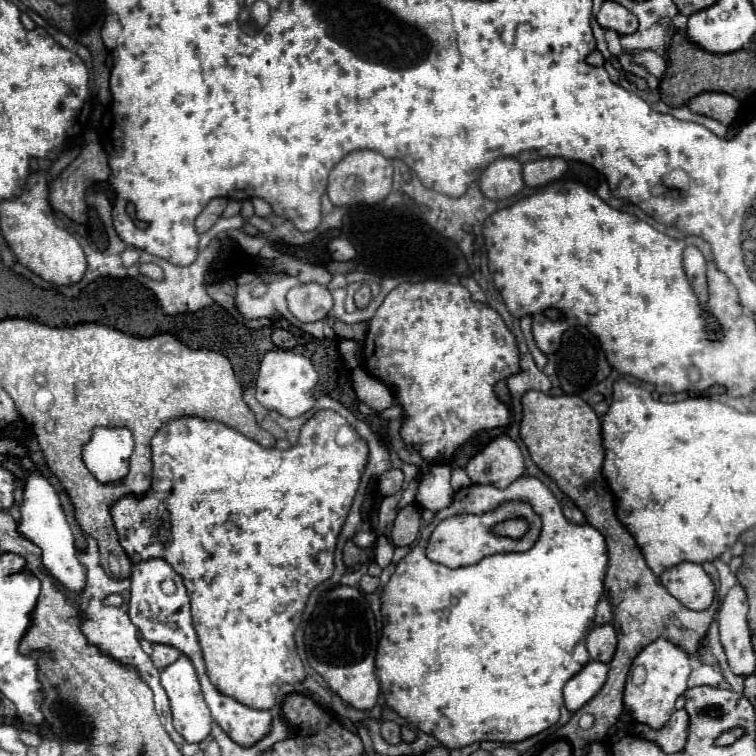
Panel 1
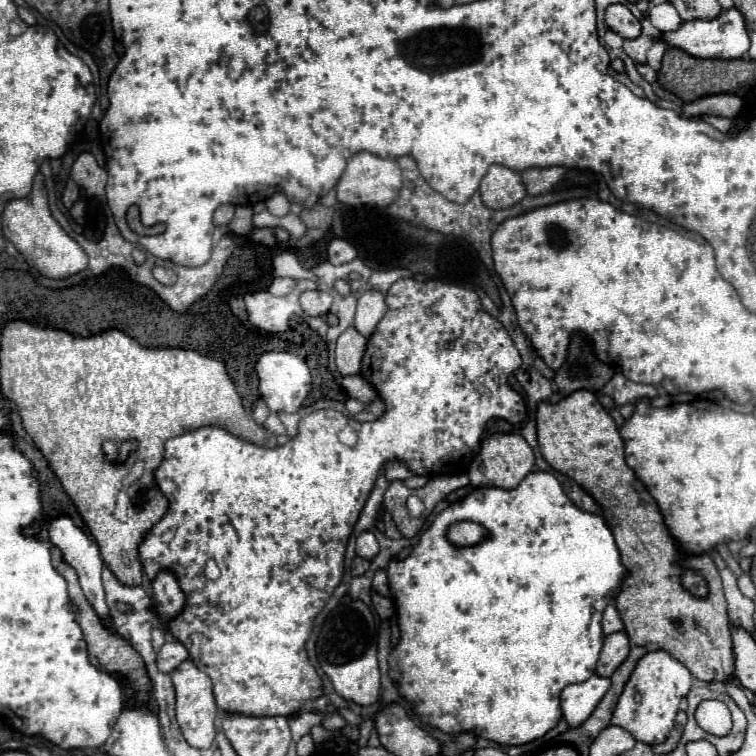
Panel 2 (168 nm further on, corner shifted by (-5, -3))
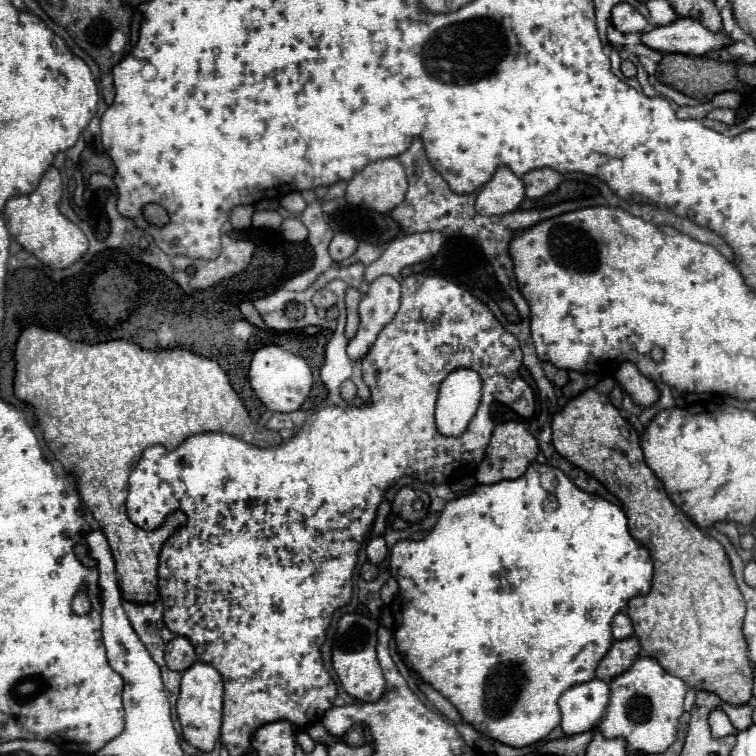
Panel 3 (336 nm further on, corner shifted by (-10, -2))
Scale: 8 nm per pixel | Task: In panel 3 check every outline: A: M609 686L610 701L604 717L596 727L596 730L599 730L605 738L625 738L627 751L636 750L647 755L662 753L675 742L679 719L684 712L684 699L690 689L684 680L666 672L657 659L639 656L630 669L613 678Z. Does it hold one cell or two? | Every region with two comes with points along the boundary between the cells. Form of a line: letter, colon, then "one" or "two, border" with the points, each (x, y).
A: one

